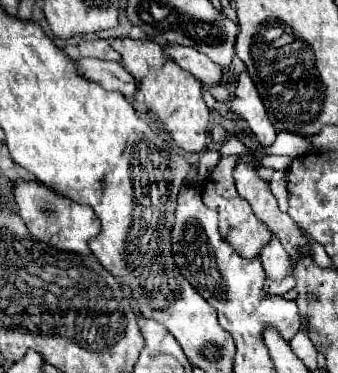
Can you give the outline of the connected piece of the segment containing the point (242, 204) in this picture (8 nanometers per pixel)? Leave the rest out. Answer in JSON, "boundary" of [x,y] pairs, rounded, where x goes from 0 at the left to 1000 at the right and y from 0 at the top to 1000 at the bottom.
{"boundary":[[[663,418],[645,445],[627,456],[627,466],[609,477],[604,509],[598,509],[598,536],[615,558],[645,568],[645,617],[657,627],[657,638],[716,686],[734,697],[751,697],[769,686],[769,670],[799,649],[799,622],[781,601],[763,601],[763,584],[751,579],[734,536],[722,536],[704,515],[698,515],[698,493],[692,493],[692,450],[704,440],[698,418]]]}

